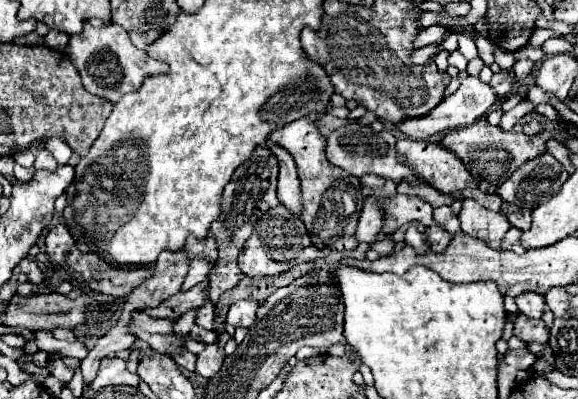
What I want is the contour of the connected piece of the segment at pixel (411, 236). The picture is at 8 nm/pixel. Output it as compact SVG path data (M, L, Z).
M410 227L410 229L406 231L406 245L414 247L418 253L424 253L424 251L428 251L428 249L430 249L430 247L428 247L428 243L424 241L422 233L420 233L416 227Z

